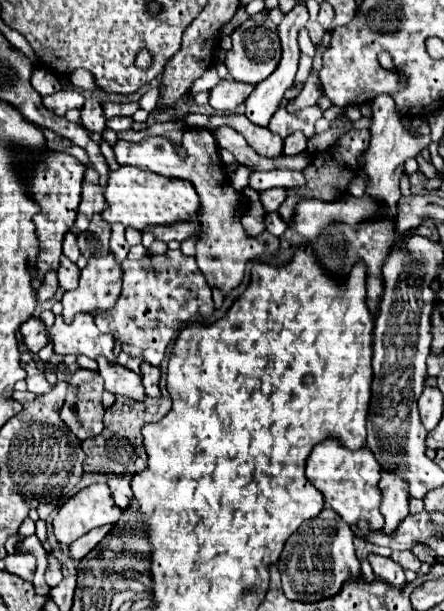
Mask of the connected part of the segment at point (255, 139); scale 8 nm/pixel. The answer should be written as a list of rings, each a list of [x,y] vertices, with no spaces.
[[[218,114],[218,116],[212,116],[210,118],[210,130],[214,130],[216,126],[230,126],[234,128],[236,132],[240,132],[246,142],[260,154],[260,156],[268,156],[268,158],[274,158],[274,156],[280,156],[282,154],[282,144],[284,140],[270,132],[268,128],[260,128],[256,124],[252,124],[244,114]]]

